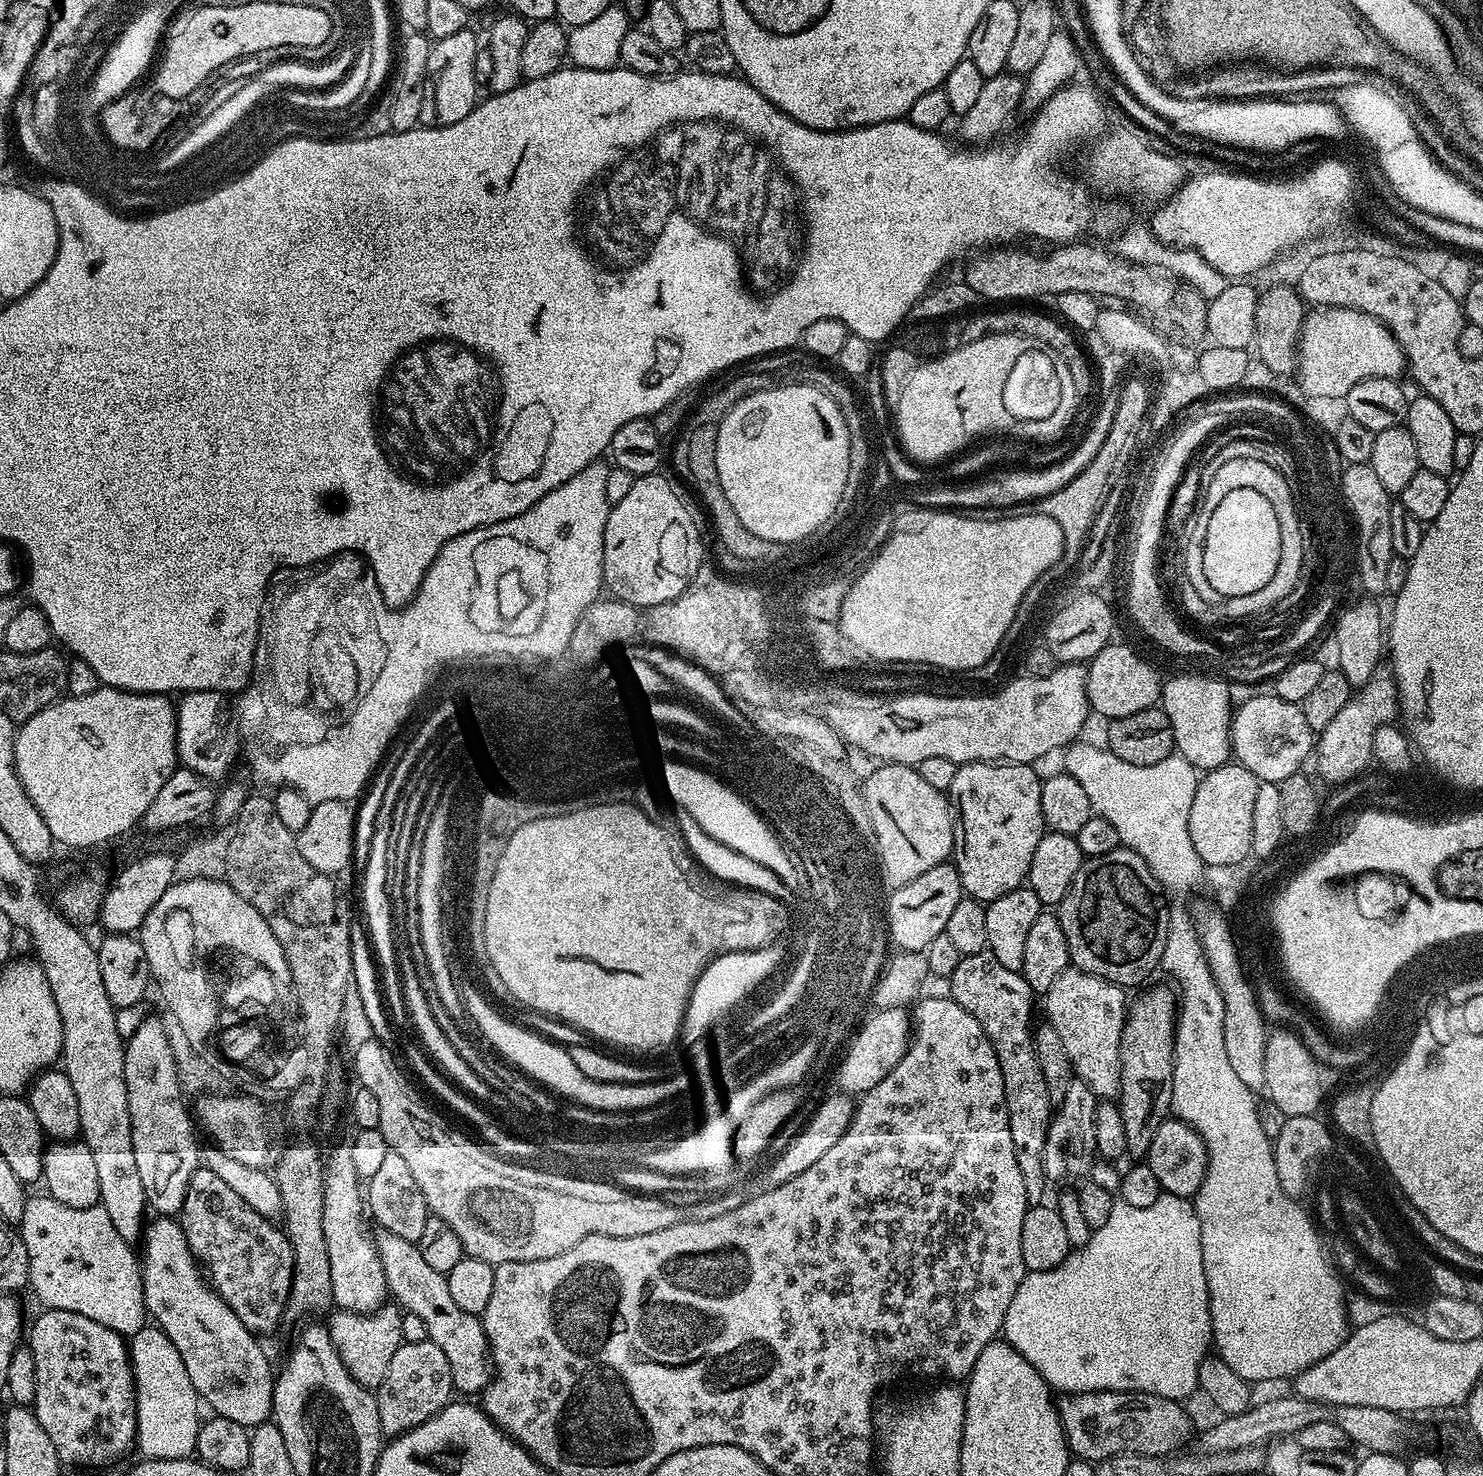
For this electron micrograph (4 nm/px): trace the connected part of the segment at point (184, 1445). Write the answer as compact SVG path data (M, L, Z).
M145 1326L130 1337L128 1355L132 1358L132 1373L136 1379L135 1447L138 1452L140 1448L139 1455L150 1460L183 1460L191 1457L196 1450L196 1439L202 1423L202 1401L196 1395L194 1382L190 1382L190 1374L186 1374L186 1362L182 1362L178 1346L170 1342L170 1338L161 1328Z

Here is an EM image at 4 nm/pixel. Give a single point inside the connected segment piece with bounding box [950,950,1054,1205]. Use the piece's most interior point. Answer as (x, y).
(1000, 1000)

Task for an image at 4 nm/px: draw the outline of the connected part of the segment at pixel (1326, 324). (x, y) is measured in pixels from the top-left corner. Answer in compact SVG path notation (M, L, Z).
M1313 307L1305 315L1298 351L1298 367L1294 376L1300 379L1305 397L1344 397L1360 380L1371 376L1405 375L1406 361L1400 343L1382 323L1356 308Z

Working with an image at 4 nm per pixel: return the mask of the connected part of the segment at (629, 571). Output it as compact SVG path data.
M638 476L622 502L611 505L604 527L604 584L613 597L623 600L639 610L647 610L670 602L689 591L694 574L705 563L704 544L700 541L700 528L686 505L680 501L676 488L664 477Z

